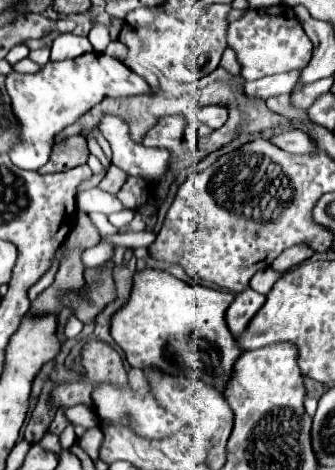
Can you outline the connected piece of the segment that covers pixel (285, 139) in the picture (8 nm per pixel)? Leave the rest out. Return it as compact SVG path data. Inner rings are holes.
M303 130L283 132L279 136L273 136L271 142L275 142L275 146L279 146L281 150L287 150L287 152L293 152L293 154L313 154L313 152L317 152L317 146L309 138L309 134L305 134Z

